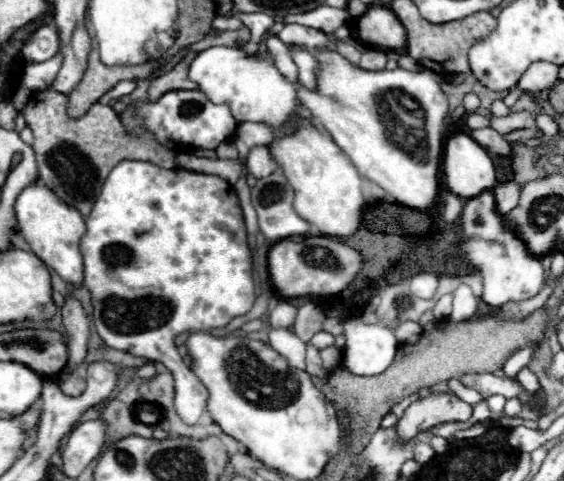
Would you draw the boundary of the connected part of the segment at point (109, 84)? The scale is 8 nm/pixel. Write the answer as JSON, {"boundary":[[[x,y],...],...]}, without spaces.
{"boundary":[[[92,41],[92,51],[88,53],[88,69],[80,79],[80,85],[68,97],[68,115],[72,119],[82,117],[92,103],[96,103],[106,91],[110,91],[116,83],[126,79],[146,79],[154,75],[154,69],[160,67],[160,61],[146,61],[140,65],[104,65],[98,59],[98,47]]]}

